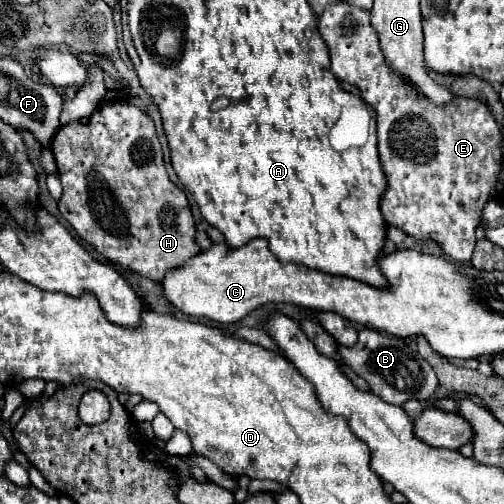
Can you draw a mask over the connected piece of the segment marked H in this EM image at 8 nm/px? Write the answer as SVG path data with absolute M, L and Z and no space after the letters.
M101 100L87 120L61 126L53 138L53 156L63 184L63 196L59 200L61 216L107 260L131 268L149 280L161 280L171 266L183 264L201 252L195 242L195 222L187 196L167 176L155 126L131 102Z

